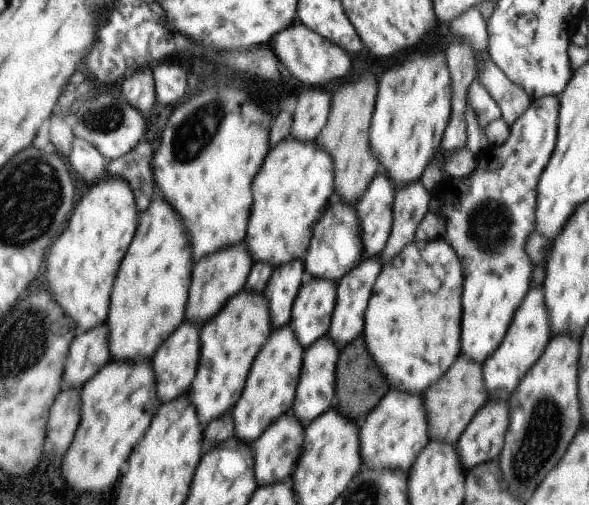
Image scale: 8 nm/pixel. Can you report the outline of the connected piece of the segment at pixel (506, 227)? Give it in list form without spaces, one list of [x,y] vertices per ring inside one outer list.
[[[549,96],[539,99],[533,99],[533,105],[517,120],[516,124],[510,126],[510,134],[507,140],[499,146],[488,146],[482,149],[478,154],[477,166],[474,172],[470,172],[470,176],[464,178],[457,178],[451,176],[447,179],[450,186],[443,190],[438,188],[434,194],[438,196],[440,201],[440,208],[438,212],[446,219],[447,233],[445,239],[450,243],[450,246],[457,250],[458,256],[461,258],[462,266],[465,268],[466,290],[463,293],[463,306],[464,306],[464,322],[462,322],[462,352],[472,362],[480,362],[482,365],[493,356],[497,348],[505,340],[506,335],[509,333],[510,325],[517,310],[521,308],[522,302],[525,301],[526,295],[533,286],[534,280],[534,264],[526,254],[524,246],[526,238],[534,232],[534,224],[536,224],[536,214],[538,210],[538,186],[541,185],[542,173],[545,172],[546,166],[549,165],[550,159],[557,150],[559,122],[561,117],[561,99],[557,96]]]

